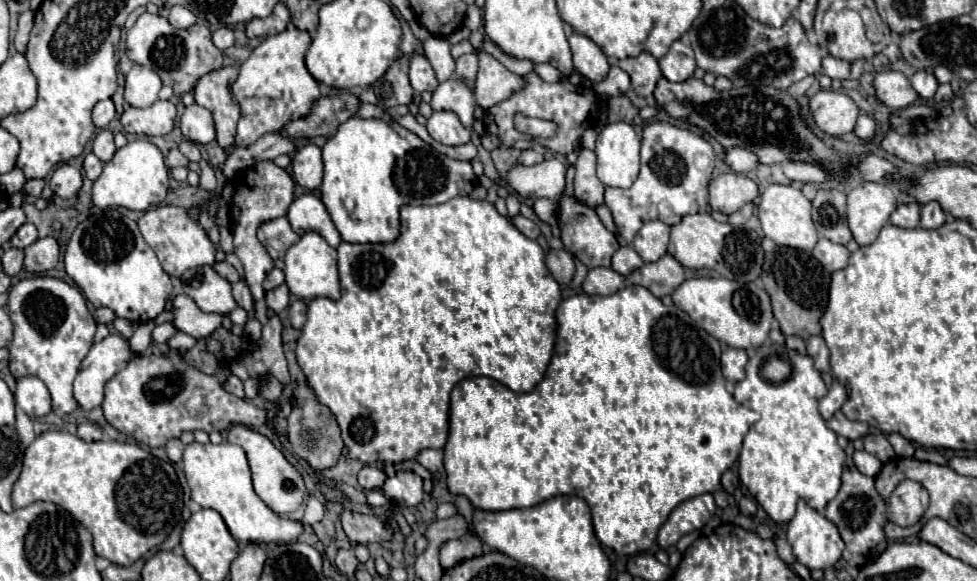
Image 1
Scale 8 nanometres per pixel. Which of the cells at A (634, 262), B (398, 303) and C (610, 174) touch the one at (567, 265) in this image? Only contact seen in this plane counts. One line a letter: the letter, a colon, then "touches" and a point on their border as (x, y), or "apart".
A: apart
B: touches (549, 270)
C: apart

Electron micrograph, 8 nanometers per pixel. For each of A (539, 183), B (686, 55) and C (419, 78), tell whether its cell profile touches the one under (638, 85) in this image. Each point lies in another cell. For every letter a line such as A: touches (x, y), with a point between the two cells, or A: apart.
A: apart
B: touches (659, 67)
C: apart

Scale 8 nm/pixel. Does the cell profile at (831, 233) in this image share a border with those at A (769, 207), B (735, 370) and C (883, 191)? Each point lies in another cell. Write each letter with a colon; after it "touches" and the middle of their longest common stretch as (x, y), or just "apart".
A: touches (812, 219)
B: apart
C: touches (846, 216)

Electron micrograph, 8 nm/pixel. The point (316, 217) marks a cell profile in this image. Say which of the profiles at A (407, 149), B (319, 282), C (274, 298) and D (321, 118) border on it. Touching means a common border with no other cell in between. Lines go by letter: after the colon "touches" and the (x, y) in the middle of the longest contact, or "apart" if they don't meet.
A: touches (330, 217)
B: touches (320, 236)
C: apart
D: apart

